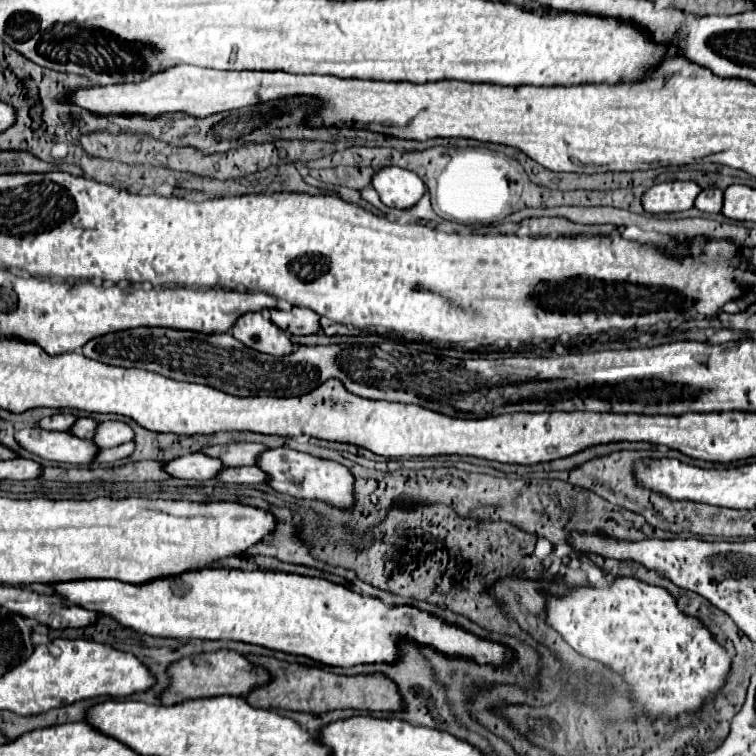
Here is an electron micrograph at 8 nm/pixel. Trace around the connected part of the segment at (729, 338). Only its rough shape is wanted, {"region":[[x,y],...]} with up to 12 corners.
{"region":[[717,330],[707,344],[739,340],[735,330]]}

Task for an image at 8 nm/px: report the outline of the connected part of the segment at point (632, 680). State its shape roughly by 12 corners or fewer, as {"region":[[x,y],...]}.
{"region":[[635,578],[547,596],[547,622],[641,712],[697,712],[731,656]]}

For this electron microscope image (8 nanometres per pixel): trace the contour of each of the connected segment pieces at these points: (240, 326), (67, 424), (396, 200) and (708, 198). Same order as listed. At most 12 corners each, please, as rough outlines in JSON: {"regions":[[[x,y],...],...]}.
{"regions":[[[263,312],[237,320],[231,334],[271,356],[295,344]],[[55,414],[39,422],[43,430],[67,432],[73,414]],[[381,168],[373,188],[389,208],[413,208],[427,192],[411,170]],[[719,188],[701,190],[695,208],[707,214],[721,212],[723,192]]]}

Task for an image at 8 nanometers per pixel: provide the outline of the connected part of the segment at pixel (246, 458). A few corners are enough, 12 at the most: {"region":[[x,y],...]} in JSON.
{"region":[[229,442],[201,452],[223,466],[255,466],[263,444]]}

